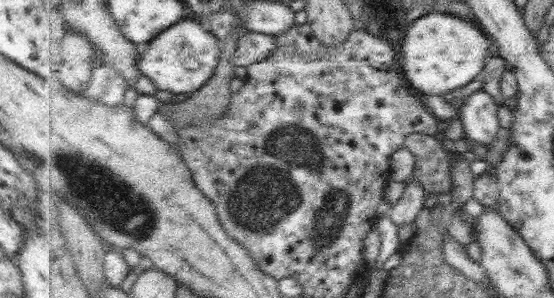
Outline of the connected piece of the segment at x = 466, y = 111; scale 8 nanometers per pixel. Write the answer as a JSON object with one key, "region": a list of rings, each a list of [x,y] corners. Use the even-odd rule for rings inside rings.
{"region":[[[485,88],[466,101],[461,114],[467,137],[476,144],[492,144],[502,128],[499,122],[499,105],[496,104],[494,95],[488,94]]]}

